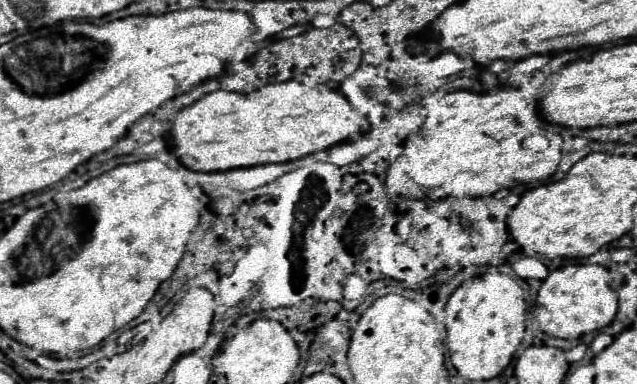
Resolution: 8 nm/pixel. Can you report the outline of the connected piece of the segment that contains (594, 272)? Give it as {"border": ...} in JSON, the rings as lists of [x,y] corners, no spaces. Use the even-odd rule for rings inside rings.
{"border":[[[578,263],[556,267],[540,283],[534,307],[534,319],[548,335],[574,339],[582,333],[602,329],[612,321],[618,309],[618,293],[614,289],[608,269],[594,263]]]}

